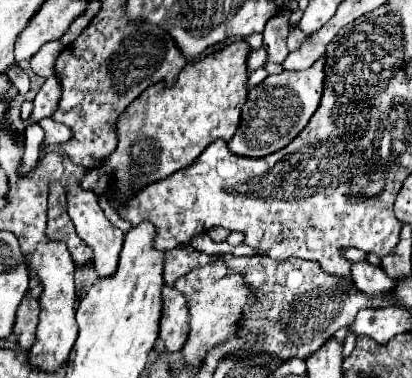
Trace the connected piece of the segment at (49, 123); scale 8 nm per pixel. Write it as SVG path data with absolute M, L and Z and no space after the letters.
M51 117L43 118L38 123L45 130L45 142L41 146L41 151L53 144L62 144L71 139L71 131L64 124L57 124Z

